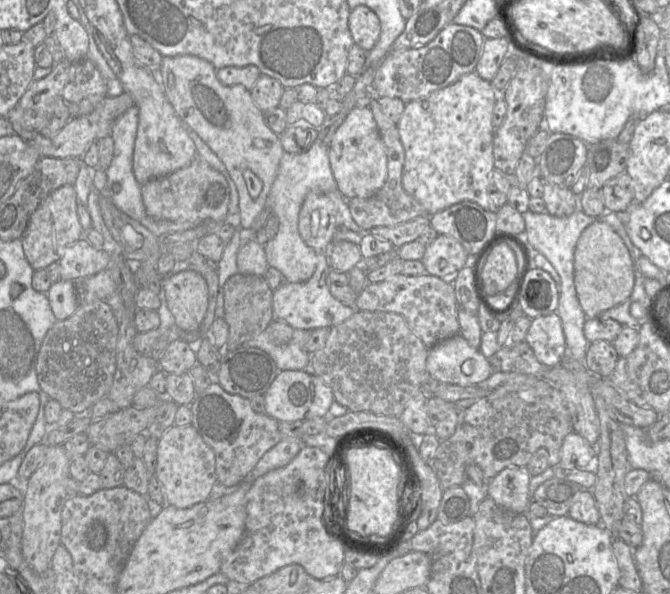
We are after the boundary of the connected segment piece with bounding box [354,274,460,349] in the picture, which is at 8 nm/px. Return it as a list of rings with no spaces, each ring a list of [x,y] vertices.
[[[430,274],[419,276],[394,275],[382,282],[368,283],[358,294],[355,310],[392,312],[401,315],[427,349],[458,335],[458,303],[453,284]]]

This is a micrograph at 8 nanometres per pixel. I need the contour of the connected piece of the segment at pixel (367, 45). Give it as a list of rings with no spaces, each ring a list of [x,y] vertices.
[[[359,5],[351,10],[348,22],[354,43],[366,52],[372,50],[381,34],[377,14],[367,6]]]

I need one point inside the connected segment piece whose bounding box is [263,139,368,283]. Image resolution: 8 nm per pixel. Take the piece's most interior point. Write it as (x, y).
(299, 173)

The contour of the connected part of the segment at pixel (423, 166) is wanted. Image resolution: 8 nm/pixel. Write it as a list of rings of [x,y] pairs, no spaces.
[[[472,71],[454,83],[406,104],[397,124],[405,150],[402,185],[424,207],[426,215],[432,216],[462,201],[473,201],[486,211],[496,214],[498,208],[490,201],[488,185],[490,173],[494,169],[495,129],[492,115],[498,96],[499,93],[493,88],[491,81],[482,79],[476,71]]]

